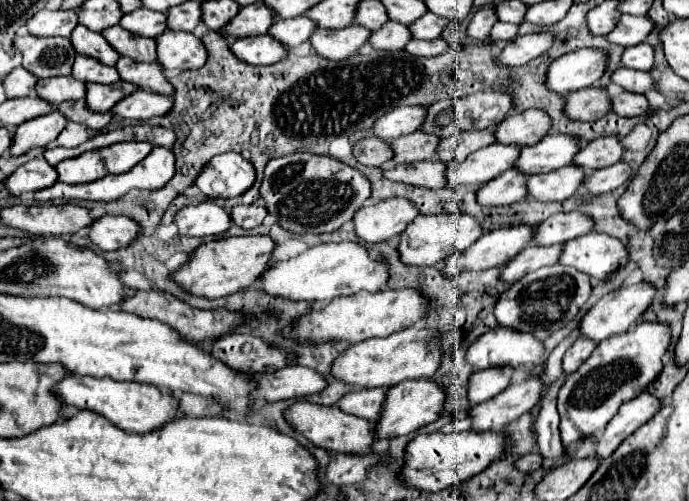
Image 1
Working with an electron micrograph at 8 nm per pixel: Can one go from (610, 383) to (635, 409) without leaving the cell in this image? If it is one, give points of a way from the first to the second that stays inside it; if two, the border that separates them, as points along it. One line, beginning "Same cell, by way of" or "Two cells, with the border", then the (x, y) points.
Two cells, with the border (596, 437), (603, 434), (607, 424), (609, 424), (625, 402), (634, 400), (641, 392), (645, 391)

